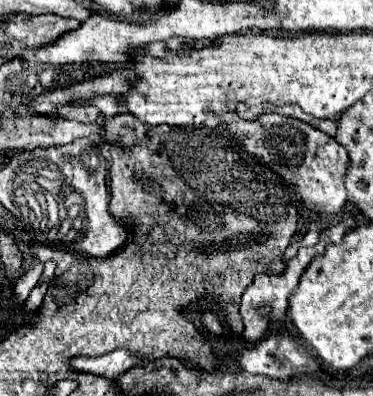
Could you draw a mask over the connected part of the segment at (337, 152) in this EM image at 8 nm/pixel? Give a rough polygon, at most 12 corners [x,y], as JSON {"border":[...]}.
{"border":[[278,113],[224,115],[308,209],[342,213],[346,149]]}

